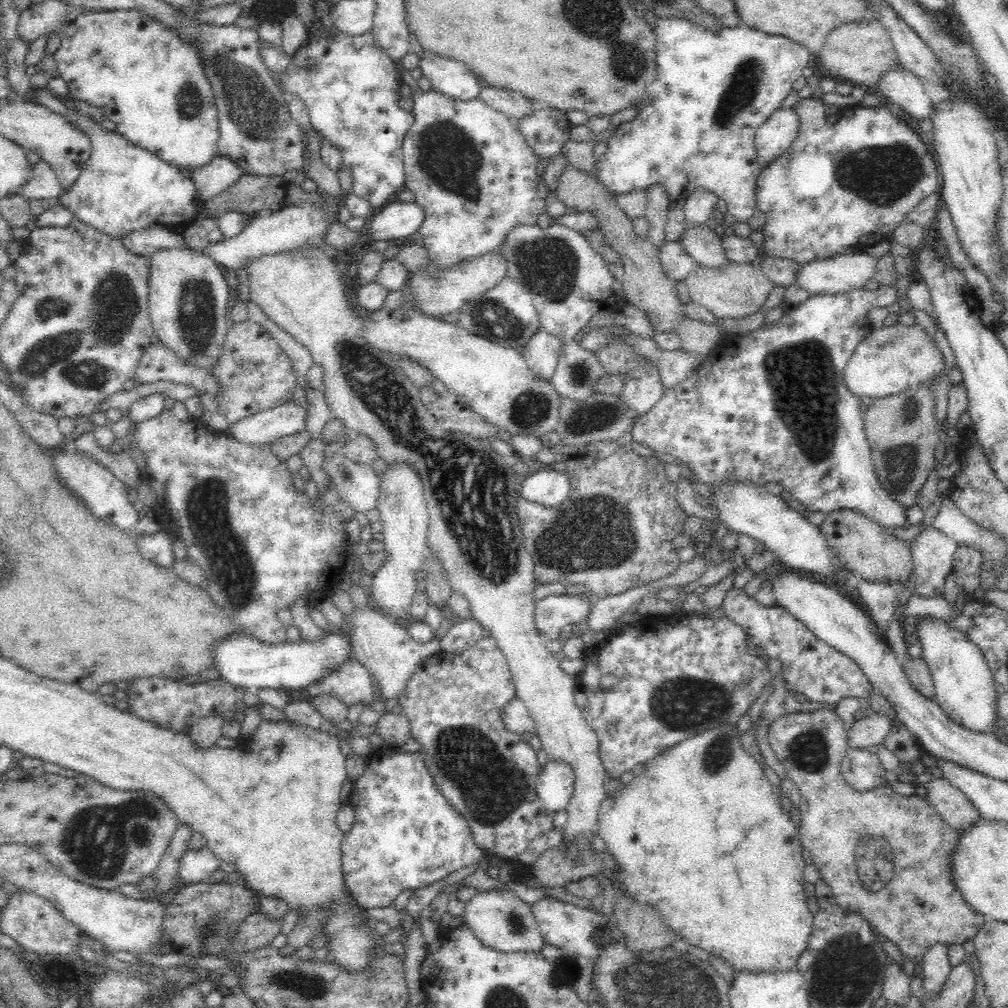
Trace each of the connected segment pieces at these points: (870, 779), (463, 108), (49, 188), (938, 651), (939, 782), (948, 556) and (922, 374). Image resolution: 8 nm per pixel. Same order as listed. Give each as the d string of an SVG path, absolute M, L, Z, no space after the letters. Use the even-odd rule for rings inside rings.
M850 747L842 760L840 771L844 781L858 791L887 785L885 783L887 770L880 763L877 753L866 747Z
M420 88L415 92L409 93L414 102L411 113L414 115L415 119L410 130L405 134L402 143L403 163L406 176L404 188L414 193L416 199L414 202L424 210L424 222L422 222L418 234L420 234L420 238L422 238L424 247L427 248L429 258L435 262L435 265L438 268L450 268L450 266L456 266L456 264L460 264L460 262L464 262L464 260L484 256L484 254L488 254L488 252L498 253L500 247L504 245L506 236L516 226L536 225L538 216L546 210L549 203L549 200L540 199L536 192L538 175L541 173L542 167L539 164L541 161L537 159L531 146L528 146L526 139L522 137L518 126L512 123L512 119L494 110L479 98L464 101L454 100L449 96L436 92L432 88L428 91L423 91Z
M44 160L33 166L32 178L22 188L21 195L25 200L46 201L49 198L57 198L63 191L56 173L50 169L50 164Z
M924 615L921 619L918 616L918 620L917 640L922 644L921 658L922 661L926 662L930 675L934 680L935 695L932 697L933 702L942 708L948 718L962 727L974 732L993 735L994 730L997 728L996 688L994 687L992 672L978 646L970 642L966 632L954 629L940 618Z
M934 778L926 787L926 800L946 824L962 832L979 821L980 813L958 788L942 778Z
M930 525L910 544L913 571L917 576L914 593L924 598L942 596L944 580L953 572L957 542Z
M898 322L894 326L882 325L881 328L872 328L867 337L856 345L843 370L843 377L852 394L861 398L868 396L877 399L896 395L908 387L916 388L918 385L926 385L930 389L930 384L936 376L943 377L943 370L942 353L924 329L917 323L906 326Z

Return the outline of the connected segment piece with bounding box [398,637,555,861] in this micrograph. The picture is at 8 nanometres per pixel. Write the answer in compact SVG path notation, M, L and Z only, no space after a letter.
M491 637L480 638L480 641L476 642L474 646L470 646L469 650L464 650L462 654L454 655L440 651L432 657L429 657L415 671L404 693L398 697L398 707L403 710L406 719L408 719L411 737L420 743L421 748L419 751L422 753L427 769L430 771L430 775L436 787L440 790L440 793L450 803L450 806L456 809L456 812L462 814L468 821L473 832L475 843L481 849L489 852L489 854L506 858L509 861L512 861L518 854L522 854L534 838L554 828L554 823L552 822L554 822L555 814L554 811L549 811L537 796L537 779L540 770L539 763L537 762L537 751L531 747L529 742L522 741L521 735L507 730L504 720L501 719L504 708L513 700L512 698L516 697L516 686L514 685L507 659L502 653L502 650L497 646L496 640Z

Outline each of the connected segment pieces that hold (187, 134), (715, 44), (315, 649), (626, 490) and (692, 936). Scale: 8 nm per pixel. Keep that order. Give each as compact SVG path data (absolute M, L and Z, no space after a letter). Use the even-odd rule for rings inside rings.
M68 6L66 18L64 22L57 26L56 34L60 38L60 46L53 54L53 59L56 63L56 70L58 78L62 79L67 84L67 95L72 100L84 100L92 106L101 108L103 118L112 120L116 123L115 131L127 138L133 145L146 149L148 152L155 154L157 158L164 160L178 169L188 172L194 171L196 168L205 166L210 163L216 155L218 155L218 141L219 141L219 120L218 111L214 104L214 95L208 77L204 76L203 60L201 60L201 50L195 42L189 40L182 40L177 34L177 30L173 28L166 28L162 26L157 20L151 16L140 12L139 10L98 10L94 8L86 8L79 6Z
M672 16L672 18L658 18L656 26L654 26L654 32L656 35L656 80L646 85L641 99L638 100L638 103L643 103L643 105L634 120L621 123L605 141L607 142L607 149L600 160L597 161L596 177L614 195L628 194L628 192L634 192L634 190L646 189L651 185L664 185L666 195L668 195L668 200L670 200L665 225L666 241L679 240L685 228L684 202L696 192L713 193L718 199L724 200L728 208L729 221L748 223L749 218L756 210L756 180L758 180L762 170L762 166L758 163L758 157L756 156L756 130L768 120L768 117L774 111L777 111L782 106L786 96L792 92L792 84L802 76L802 70L808 66L808 58L811 52L805 46L794 42L791 38L786 38L784 35L766 34L742 24L734 28L723 27L720 31L710 31L686 18ZM648 98L651 98L650 103L645 102Z
M325 632L320 641L301 639L299 642L280 644L264 643L247 635L230 635L230 638L214 646L214 661L221 681L227 681L241 690L302 690L312 686L312 682L320 682L346 660L354 660L351 640L346 640L342 634L330 632Z
M619 447L603 459L581 455L552 464L544 464L538 460L513 460L512 470L518 480L518 487L527 476L542 469L563 472L569 478L568 498L558 506L546 507L543 504L530 503L518 493L518 518L525 549L534 561L536 584L560 582L565 587L582 584L588 594L592 592L598 599L603 599L672 574L680 564L672 539L683 532L688 515L676 501L676 482L668 479L664 465L656 457L642 457L624 447Z
M720 726L685 738L646 761L643 763L644 772L636 776L628 785L624 785L618 793L608 796L602 802L596 829L597 834L604 839L606 851L616 860L617 870L612 870L613 876L616 877L615 884L632 899L646 903L656 910L666 924L676 932L678 938L703 948L710 955L723 958L736 971L754 973L785 971L796 967L798 957L807 948L807 940L814 924L802 888L805 882L802 873L805 865L802 858L804 848L801 845L797 825L780 805L778 790L766 779L760 762L744 750L741 735L737 726Z

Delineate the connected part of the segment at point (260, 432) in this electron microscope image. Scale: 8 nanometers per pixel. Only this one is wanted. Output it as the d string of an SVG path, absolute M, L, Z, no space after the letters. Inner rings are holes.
M291 400L251 414L226 425L225 433L236 441L250 445L272 445L275 441L305 430L309 403L294 404Z

